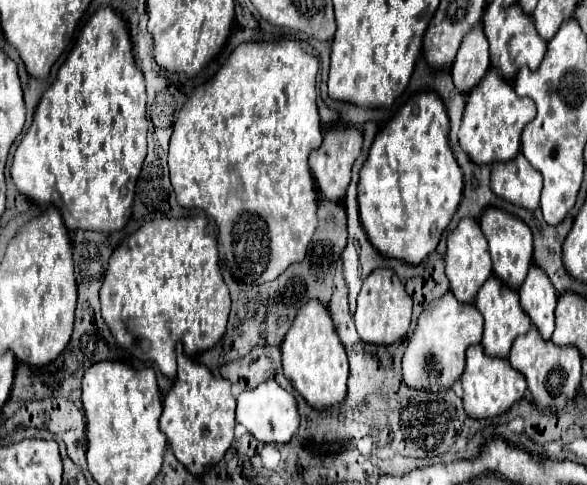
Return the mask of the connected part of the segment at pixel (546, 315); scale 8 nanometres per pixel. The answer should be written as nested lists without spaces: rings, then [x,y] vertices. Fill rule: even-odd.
[[[531,265],[527,279],[519,287],[519,299],[521,307],[529,315],[531,323],[537,327],[541,337],[547,341],[553,333],[553,311],[557,305],[557,293],[547,279],[547,275],[537,269],[537,265]]]

